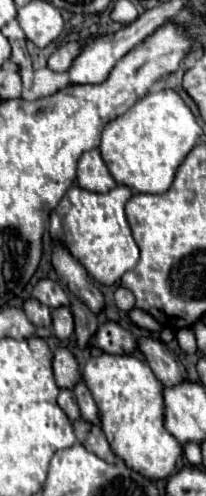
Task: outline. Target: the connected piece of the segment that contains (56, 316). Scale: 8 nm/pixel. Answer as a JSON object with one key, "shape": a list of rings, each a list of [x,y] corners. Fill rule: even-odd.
{"shape":[[[60,307],[52,311],[52,327],[58,339],[68,339],[74,333],[74,319],[68,307]]]}

